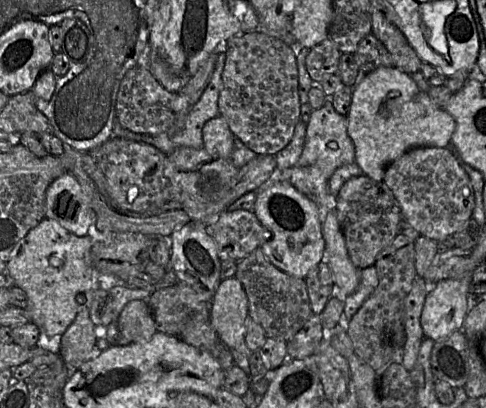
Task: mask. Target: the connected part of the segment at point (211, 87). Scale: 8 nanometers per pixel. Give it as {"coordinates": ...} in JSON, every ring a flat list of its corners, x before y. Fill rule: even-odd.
{"coordinates":[[227,41,216,47,217,61,210,81,200,99,190,108,184,127,171,138,174,148,189,147,200,141,204,124,219,115,218,99,222,89,222,72,225,64]]}

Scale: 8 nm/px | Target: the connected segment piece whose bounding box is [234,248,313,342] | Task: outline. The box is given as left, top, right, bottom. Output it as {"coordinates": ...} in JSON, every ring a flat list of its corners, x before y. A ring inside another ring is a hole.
{"coordinates":[[260,248,237,263,234,277,239,280,246,293,248,314,262,326,269,338,288,342,313,314,305,280,290,276,273,266]]}

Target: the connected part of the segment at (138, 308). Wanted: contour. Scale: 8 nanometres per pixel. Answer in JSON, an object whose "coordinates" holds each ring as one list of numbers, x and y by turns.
{"coordinates":[[143,300,127,303,117,324,121,335,131,343,148,342,157,332,152,311]]}

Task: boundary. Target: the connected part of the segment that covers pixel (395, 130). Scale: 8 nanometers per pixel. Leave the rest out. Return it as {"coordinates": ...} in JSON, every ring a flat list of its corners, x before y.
{"coordinates":[[380,67,362,76,352,89,347,133,355,148,355,161,363,175,382,182,386,167,407,151,419,147,452,146,454,118,419,89,409,74,395,67]]}

